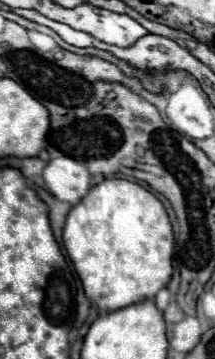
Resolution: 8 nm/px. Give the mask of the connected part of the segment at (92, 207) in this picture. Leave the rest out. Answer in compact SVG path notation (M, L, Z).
M103 179L69 211L63 243L85 293L99 311L117 311L139 299L153 299L173 273L173 229L163 203L143 185Z

